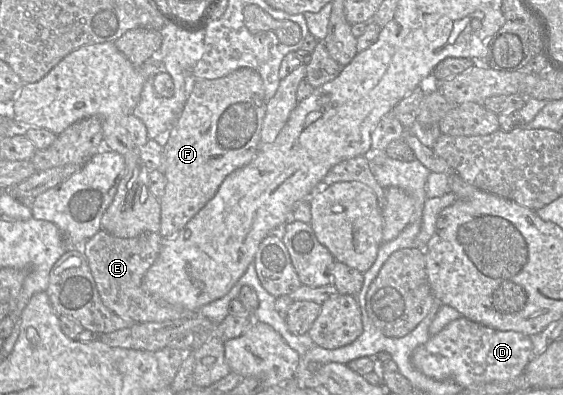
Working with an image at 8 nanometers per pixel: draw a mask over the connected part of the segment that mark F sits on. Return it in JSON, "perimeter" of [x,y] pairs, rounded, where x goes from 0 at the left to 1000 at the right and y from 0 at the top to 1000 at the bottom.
{"perimeter":[[[426,172],[385,200],[350,200],[327,278],[302,327],[300,352],[290,372],[288,435],[297,466],[286,516],[284,592],[309,600],[384,494],[405,443],[442,415],[462,380],[464,327],[474,258],[467,203],[446,172]]]}

